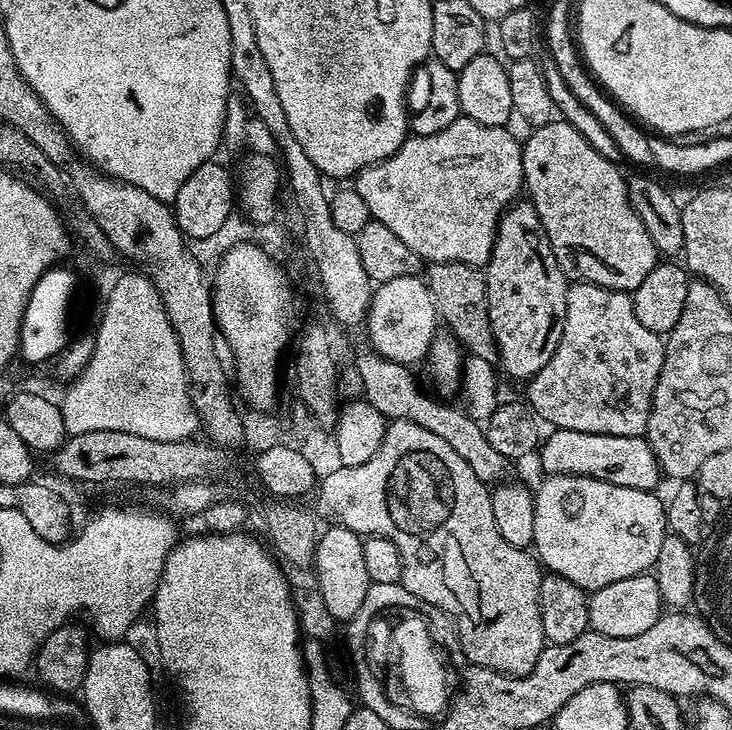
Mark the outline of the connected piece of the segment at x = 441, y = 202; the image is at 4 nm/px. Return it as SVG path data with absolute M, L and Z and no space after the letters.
M461 114L454 122L450 122L450 126L446 126L446 130L438 130L438 134L430 134L429 136L409 135L405 139L404 145L393 156L377 164L372 164L368 168L363 168L363 170L356 173L354 187L358 194L362 194L362 202L366 202L369 217L382 222L382 226L386 226L397 238L402 238L402 242L406 242L406 246L410 246L410 250L414 250L414 254L418 254L421 261L433 264L438 262L462 262L463 264L469 264L471 268L480 268L487 265L492 253L500 216L508 209L508 205L521 195L522 189L525 187L522 144L519 139L516 141L508 131L507 127L482 126L482 122L474 122L469 116Z

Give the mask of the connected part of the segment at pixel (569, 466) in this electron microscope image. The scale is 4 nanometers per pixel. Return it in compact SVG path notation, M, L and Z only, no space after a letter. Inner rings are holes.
M558 428L549 431L543 437L538 448L538 457L543 470L550 476L589 476L598 478L602 482L610 482L614 486L626 486L630 490L646 490L647 492L659 489L662 473L660 463L651 446L648 445L644 436L615 436L614 434L586 434L578 430L566 430Z

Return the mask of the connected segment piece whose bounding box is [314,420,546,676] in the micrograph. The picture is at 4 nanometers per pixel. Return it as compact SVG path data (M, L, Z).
M405 420L391 421L385 427L382 446L378 446L378 451L374 453L374 458L370 462L362 462L362 466L336 466L333 472L323 473L318 487L315 489L316 508L314 512L321 521L332 526L343 526L354 530L360 537L381 536L390 538L394 546L398 546L398 554L402 554L402 578L400 583L414 594L417 598L422 598L422 602L430 602L430 606L438 606L456 624L456 633L460 639L460 651L463 659L468 664L477 664L483 668L489 668L495 672L501 672L507 676L525 676L534 670L542 650L546 647L544 631L542 630L542 618L540 617L540 607L538 606L538 590L540 589L540 577L542 575L541 565L531 551L510 546L498 534L498 525L494 522L494 506L492 505L492 493L489 485L480 480L470 466L452 449L449 444L442 442L438 434L430 434L430 430L422 430L422 426L414 426L414 422Z

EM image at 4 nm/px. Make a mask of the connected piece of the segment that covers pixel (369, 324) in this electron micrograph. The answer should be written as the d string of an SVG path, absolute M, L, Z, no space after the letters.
M394 278L390 282L379 285L372 293L372 300L368 306L366 317L366 329L368 328L368 340L371 351L379 356L385 356L405 366L415 365L415 360L423 359L427 353L428 344L432 341L435 324L438 324L436 307L428 293L427 283L420 278Z

